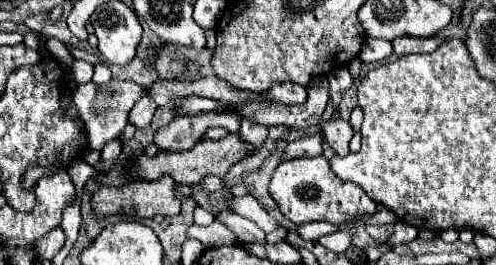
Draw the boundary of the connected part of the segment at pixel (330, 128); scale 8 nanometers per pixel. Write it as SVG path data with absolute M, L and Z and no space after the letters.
M327 120L321 122L323 134L325 134L325 142L329 142L329 146L335 150L337 156L345 156L349 154L349 140L353 136L353 128L347 120Z

